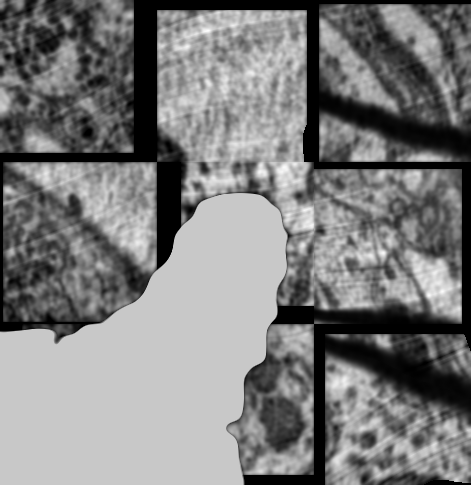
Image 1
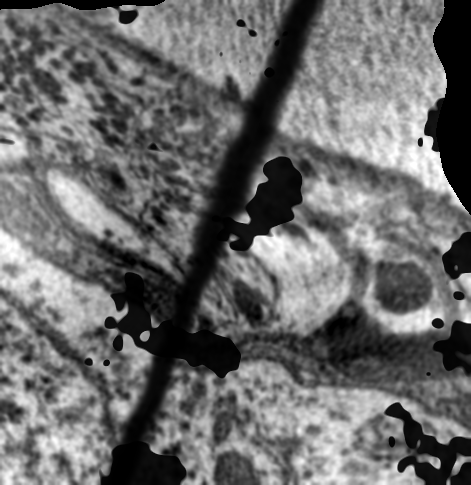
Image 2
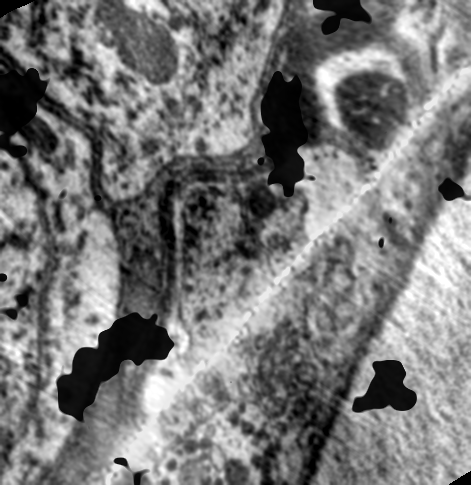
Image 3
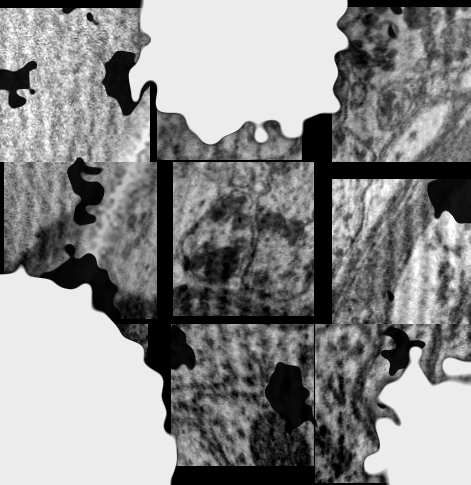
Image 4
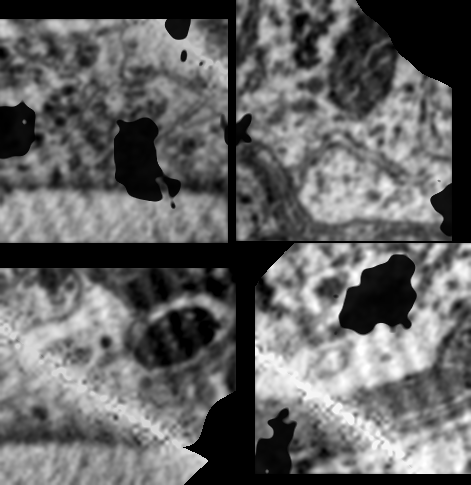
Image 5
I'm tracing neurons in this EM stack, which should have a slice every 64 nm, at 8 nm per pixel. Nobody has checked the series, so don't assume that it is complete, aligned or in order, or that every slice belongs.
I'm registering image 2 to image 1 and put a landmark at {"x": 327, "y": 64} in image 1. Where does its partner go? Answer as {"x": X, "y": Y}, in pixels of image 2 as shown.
{"x": 15, "y": 277}

